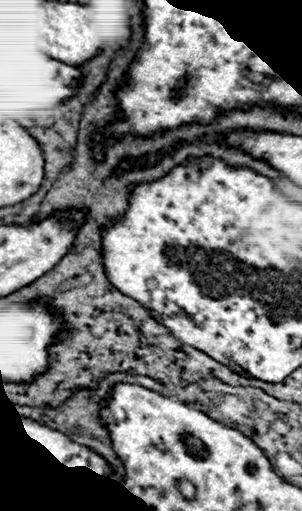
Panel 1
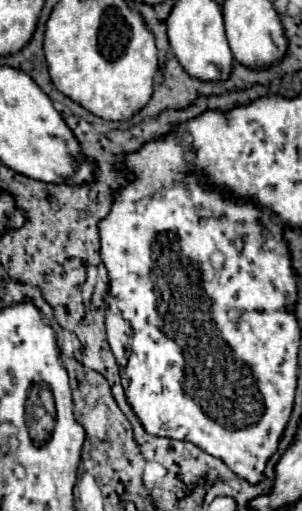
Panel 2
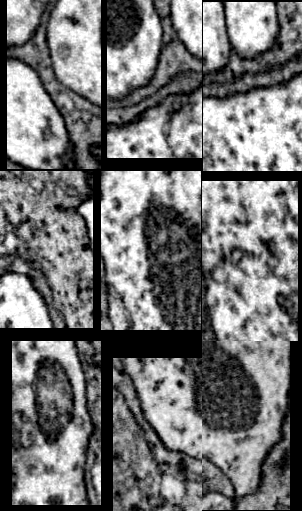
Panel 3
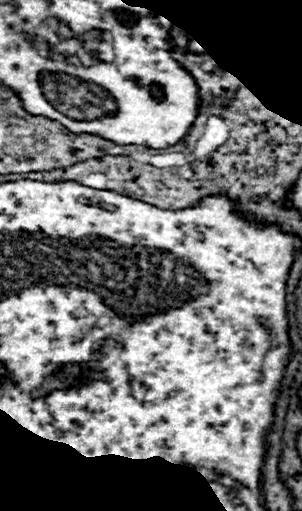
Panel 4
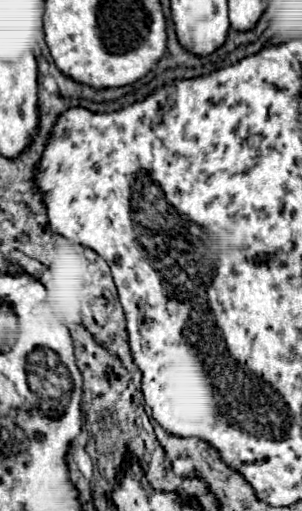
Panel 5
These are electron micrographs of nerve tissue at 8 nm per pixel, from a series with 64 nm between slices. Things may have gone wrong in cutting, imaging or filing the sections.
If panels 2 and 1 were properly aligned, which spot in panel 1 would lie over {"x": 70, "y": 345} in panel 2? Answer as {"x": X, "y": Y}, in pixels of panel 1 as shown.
{"x": 162, "y": 376}

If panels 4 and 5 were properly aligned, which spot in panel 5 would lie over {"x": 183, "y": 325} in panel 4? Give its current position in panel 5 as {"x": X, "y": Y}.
{"x": 189, "y": 203}

